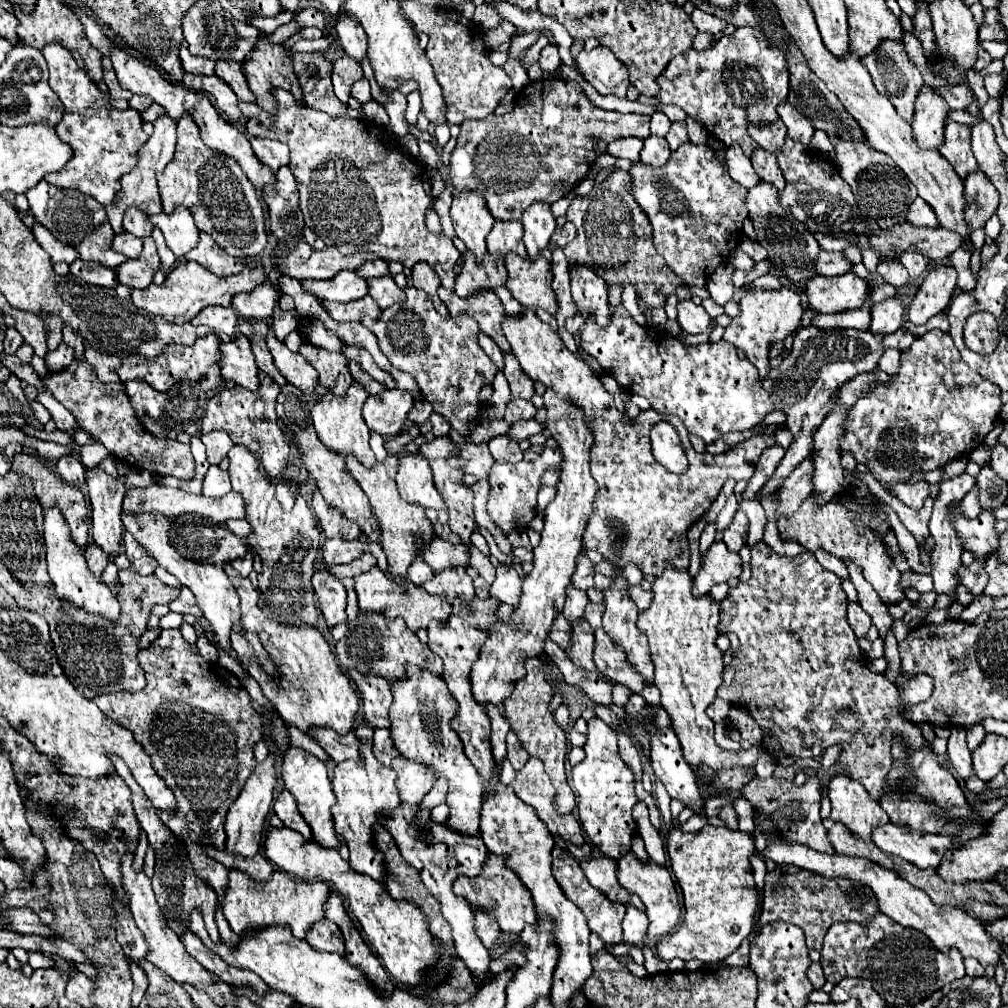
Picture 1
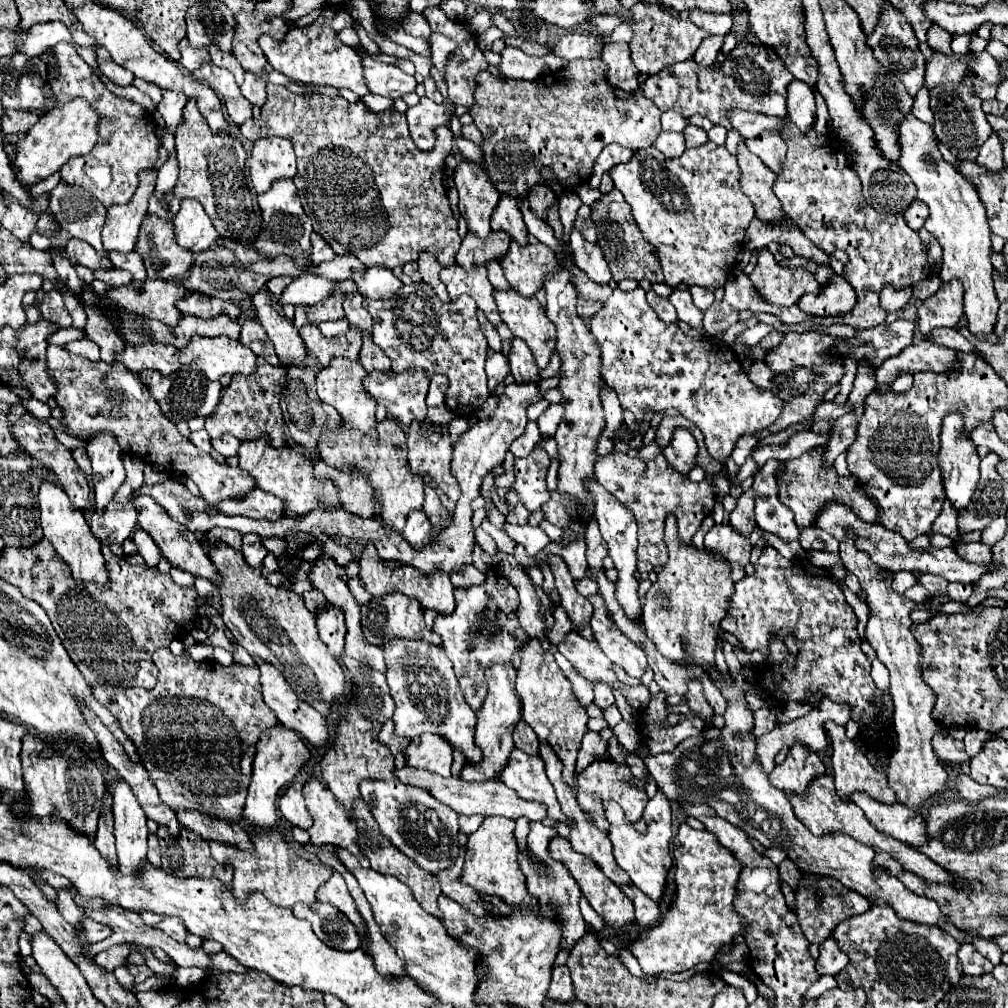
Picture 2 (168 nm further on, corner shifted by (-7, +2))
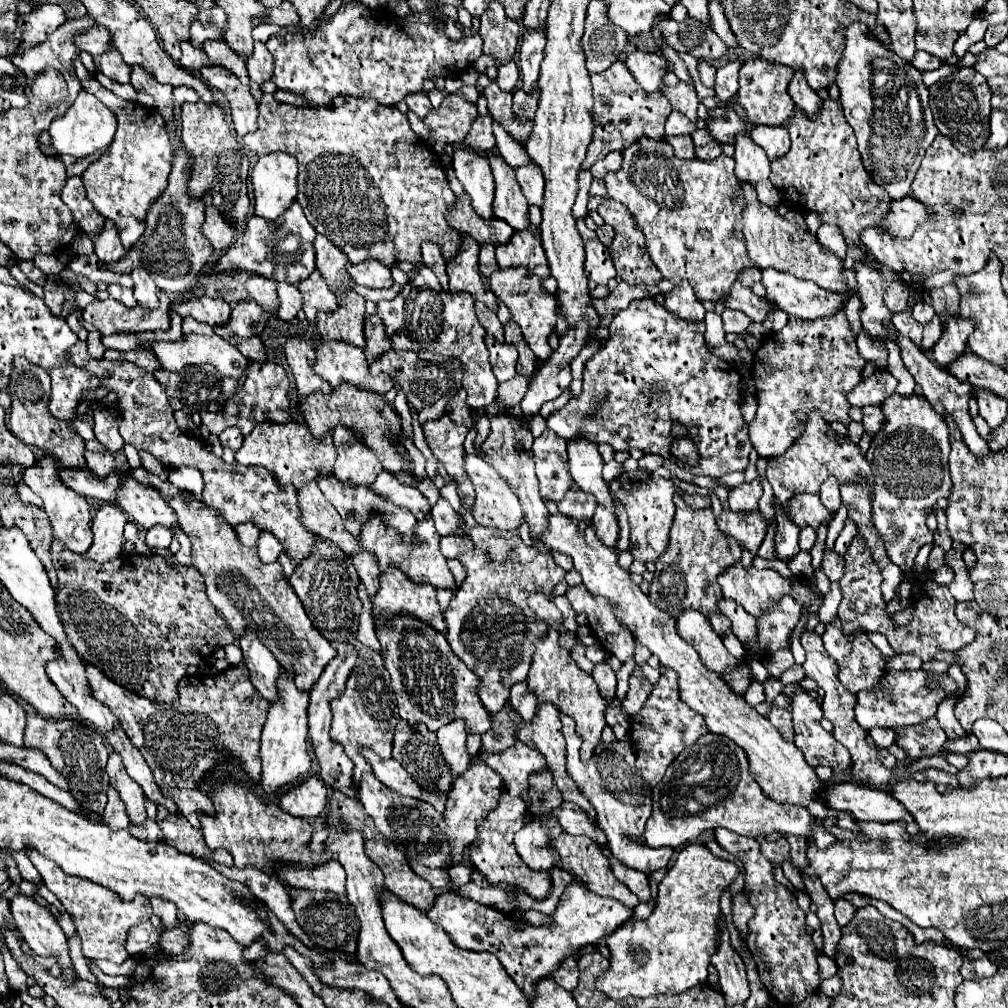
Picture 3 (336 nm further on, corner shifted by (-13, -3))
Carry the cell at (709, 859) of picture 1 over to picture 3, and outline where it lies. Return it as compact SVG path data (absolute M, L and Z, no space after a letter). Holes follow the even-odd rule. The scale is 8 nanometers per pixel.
M696 843L684 847L658 885L658 899L652 915L648 919L626 921L606 939L606 947L610 951L610 969L598 975L596 989L612 999L624 999L650 997L658 993L684 993L696 985L706 983L710 957L718 945L716 921L720 917L720 893L736 879L736 875L738 867L730 861L714 857L708 847Z

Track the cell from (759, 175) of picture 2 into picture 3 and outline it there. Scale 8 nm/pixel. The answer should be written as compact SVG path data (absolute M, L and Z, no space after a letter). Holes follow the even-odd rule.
M740 131L736 135L736 143L734 143L736 151L734 151L734 161L736 161L736 177L740 181L750 181L754 183L756 191L758 191L758 199L764 201L766 205L780 205L780 195L778 189L770 183L768 175L770 175L770 161L766 157L766 153L762 151L762 147L758 147L748 133Z

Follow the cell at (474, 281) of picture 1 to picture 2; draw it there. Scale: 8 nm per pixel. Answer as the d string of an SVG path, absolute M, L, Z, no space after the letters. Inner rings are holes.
M468 234L462 240L462 246L456 254L456 264L464 270L470 272L476 266L486 266L490 260L502 262L504 256L508 254L510 248L510 238L508 234L490 234L488 238L476 238Z

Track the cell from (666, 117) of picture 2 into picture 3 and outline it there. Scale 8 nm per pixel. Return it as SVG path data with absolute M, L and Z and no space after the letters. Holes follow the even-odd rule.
M672 111L668 115L668 121L666 121L666 135L684 135L684 133L694 133L696 131L696 125L686 117L682 115L680 111Z

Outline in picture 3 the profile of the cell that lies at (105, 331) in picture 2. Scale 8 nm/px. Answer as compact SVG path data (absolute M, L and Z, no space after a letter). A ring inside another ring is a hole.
M158 293L160 297L160 307L150 311L144 307L122 307L122 303L114 299L106 301L92 301L90 305L84 307L82 317L84 321L92 323L98 327L102 335L114 335L114 333L138 333L138 331L156 331L162 329L166 331L170 327L170 317L168 317L168 305L170 299L166 293Z

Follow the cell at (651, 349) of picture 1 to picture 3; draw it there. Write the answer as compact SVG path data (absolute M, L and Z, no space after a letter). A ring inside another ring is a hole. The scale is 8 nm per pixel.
M636 299L628 309L618 311L608 325L610 337L604 347L586 361L584 365L584 387L582 393L566 403L560 411L550 415L548 427L564 439L588 439L594 443L608 443L614 451L642 449L644 453L656 453L664 459L674 459L670 453L672 445L672 425L678 421L688 429L686 437L700 443L702 427L702 459L698 465L682 465L694 475L720 477L732 471L746 471L748 455L752 443L748 439L748 425L742 419L742 393L740 393L740 373L738 369L718 359L708 351L704 343L704 321L690 323L678 315L666 311L652 299Z

